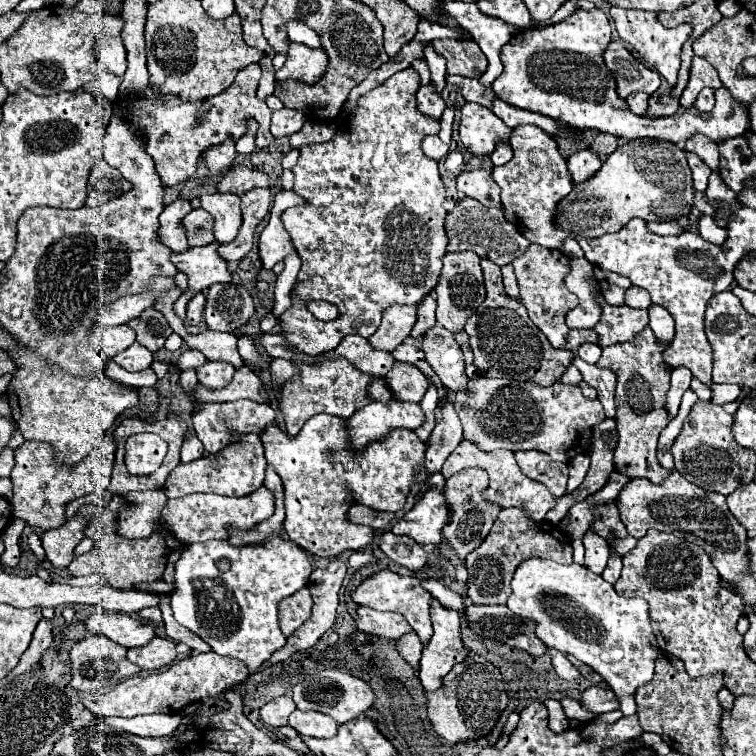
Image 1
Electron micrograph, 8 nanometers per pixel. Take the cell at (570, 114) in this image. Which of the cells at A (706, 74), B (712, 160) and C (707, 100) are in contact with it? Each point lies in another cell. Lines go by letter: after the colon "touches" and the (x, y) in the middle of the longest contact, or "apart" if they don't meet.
A: touches (686, 108)
B: touches (702, 136)
C: touches (711, 109)

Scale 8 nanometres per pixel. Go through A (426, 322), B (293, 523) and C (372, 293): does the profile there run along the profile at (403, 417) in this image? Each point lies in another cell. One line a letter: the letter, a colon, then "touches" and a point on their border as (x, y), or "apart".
A: apart
B: touches (374, 440)
C: apart

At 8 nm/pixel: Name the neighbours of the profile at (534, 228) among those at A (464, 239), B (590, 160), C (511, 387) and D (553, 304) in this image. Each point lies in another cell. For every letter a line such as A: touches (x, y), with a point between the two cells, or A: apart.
A: touches (516, 227)
B: touches (570, 172)
C: apart
D: touches (544, 246)

